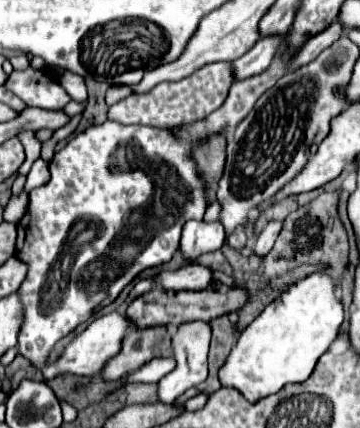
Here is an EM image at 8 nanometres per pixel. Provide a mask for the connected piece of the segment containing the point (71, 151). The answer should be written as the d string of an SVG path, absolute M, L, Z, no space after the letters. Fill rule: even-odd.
M334 21L328 29L310 37L292 61L286 63L282 55L276 53L270 69L246 81L232 83L224 105L200 121L174 127L174 131L106 121L102 125L88 127L54 155L50 161L50 181L30 193L28 211L18 223L16 255L30 265L28 277L18 289L18 293L22 293L22 303L26 305L26 321L22 323L22 333L18 335L18 349L24 357L28 357L36 367L46 365L46 357L58 339L66 337L76 329L76 325L92 317L92 311L110 305L140 271L158 267L172 259L180 245L184 223L188 219L202 219L208 207L208 183L196 165L194 149L212 135L234 131L236 125L252 111L258 97L268 91L288 69L298 69L310 63L334 41L338 41L342 33L344 25Z

